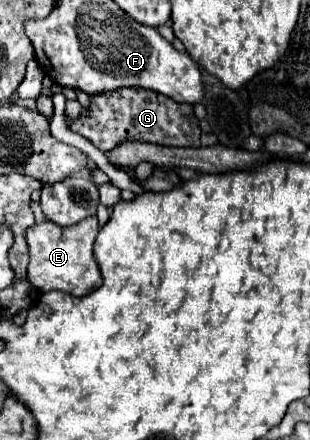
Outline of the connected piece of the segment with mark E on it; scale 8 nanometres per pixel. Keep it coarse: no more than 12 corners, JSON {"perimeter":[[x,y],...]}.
{"perimeter":[[96,217],[26,231],[28,281],[88,295],[102,283]]}

